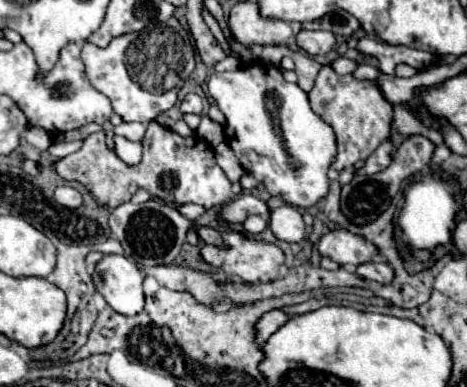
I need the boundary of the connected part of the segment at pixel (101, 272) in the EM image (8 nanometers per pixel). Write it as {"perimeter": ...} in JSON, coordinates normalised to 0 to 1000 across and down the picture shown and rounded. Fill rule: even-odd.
{"perimeter":[[[229,656],[203,687],[199,729],[229,786],[268,817],[289,817],[310,791],[306,708],[289,677],[255,656]]]}

